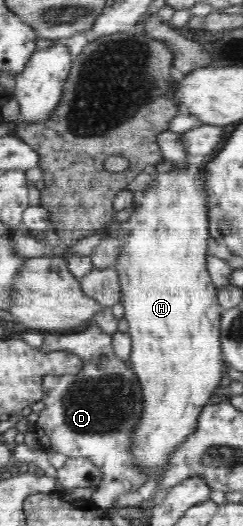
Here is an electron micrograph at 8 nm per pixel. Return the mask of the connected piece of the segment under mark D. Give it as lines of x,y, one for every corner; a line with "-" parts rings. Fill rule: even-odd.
90,324
82,332
44,332
41,348
44,353
68,351
82,360
77,373
66,373
65,376
48,376
44,378
43,404
45,408
39,413
39,420
34,432
39,444
47,452
55,450
68,458
83,457
101,469
101,482
92,496
92,501
103,510
110,510
117,504
123,494
136,492
148,478
148,470
135,460
135,431
144,416
144,397
133,370
116,359
112,348
112,335
103,332
97,325

